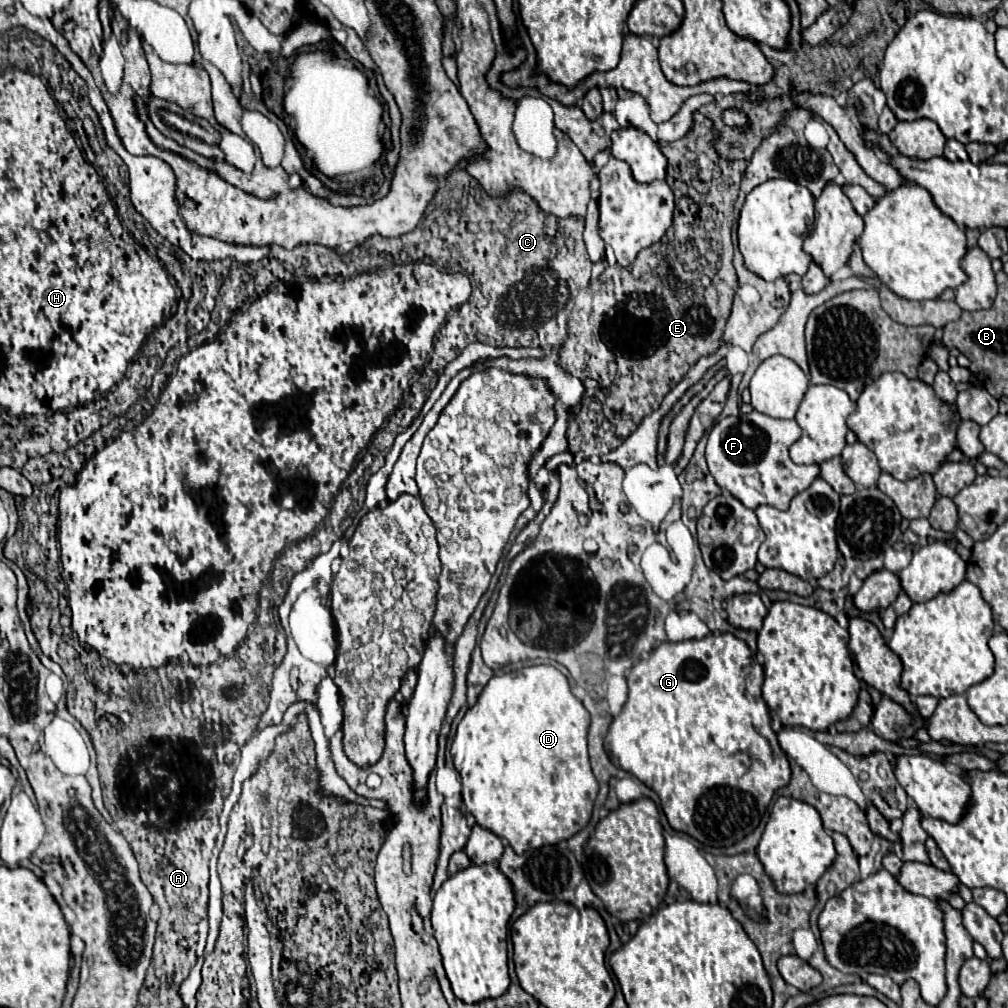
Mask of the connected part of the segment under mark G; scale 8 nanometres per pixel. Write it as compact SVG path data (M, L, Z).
M710 634L702 640L664 642L656 650L652 650L646 660L640 660L628 674L628 702L624 704L620 716L614 718L610 730L604 738L606 754L610 756L610 760L618 768L630 772L632 776L636 776L640 782L644 782L648 788L652 788L658 794L662 810L664 810L670 826L676 832L686 832L692 838L696 838L700 844L726 848L726 846L740 842L744 836L748 836L760 824L760 818L764 816L774 792L790 782L788 758L782 752L778 738L770 726L770 710L760 694L762 682L764 682L764 668L758 664L758 660L756 660L754 652L748 648L748 644L732 634Z

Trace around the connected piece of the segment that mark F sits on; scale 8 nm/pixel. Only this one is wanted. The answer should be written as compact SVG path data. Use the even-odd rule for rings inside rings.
M756 410L750 414L728 416L714 424L708 434L706 462L716 484L738 498L748 508L758 508L760 504L770 504L778 510L786 510L790 500L806 490L818 476L818 466L798 466L788 456L788 446L800 438L800 426L794 420L778 420L764 416ZM758 474L762 480L762 490L750 488L744 478Z

